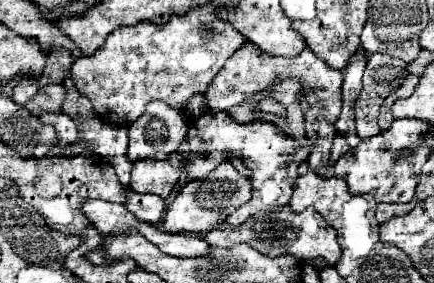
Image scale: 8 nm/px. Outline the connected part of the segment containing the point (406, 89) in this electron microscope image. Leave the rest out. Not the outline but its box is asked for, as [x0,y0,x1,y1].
[380,74,418,114]

